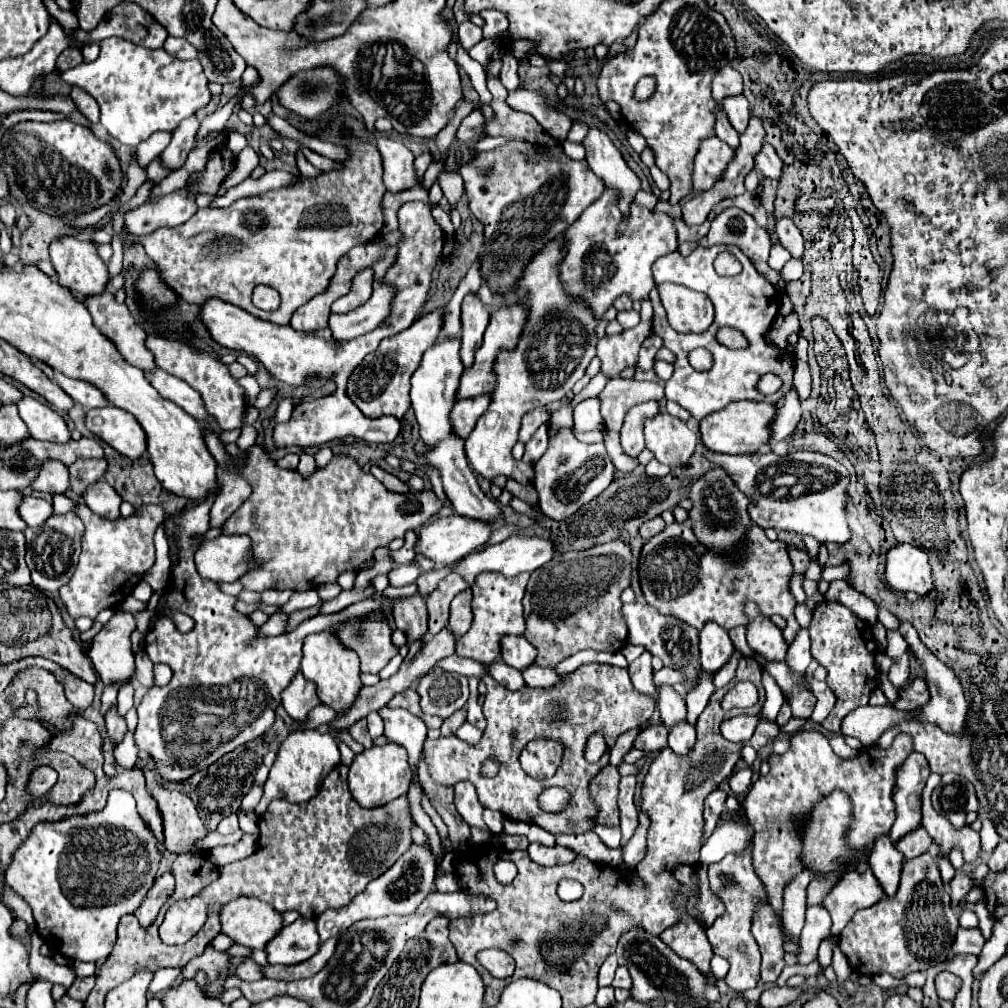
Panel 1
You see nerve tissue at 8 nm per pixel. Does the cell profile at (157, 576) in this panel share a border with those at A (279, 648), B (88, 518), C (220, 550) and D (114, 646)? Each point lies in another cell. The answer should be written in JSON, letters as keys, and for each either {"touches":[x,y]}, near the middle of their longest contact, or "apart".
{"A":{"touches":[170,578]},"B":{"touches":[154,549]},"C":"apart","D":"apart"}

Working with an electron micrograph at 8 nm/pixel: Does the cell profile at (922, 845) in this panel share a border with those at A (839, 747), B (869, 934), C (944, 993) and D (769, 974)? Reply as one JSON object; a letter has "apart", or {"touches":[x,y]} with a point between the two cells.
{"A":"apart","B":{"touches":[917,855]},"C":"apart","D":"apart"}

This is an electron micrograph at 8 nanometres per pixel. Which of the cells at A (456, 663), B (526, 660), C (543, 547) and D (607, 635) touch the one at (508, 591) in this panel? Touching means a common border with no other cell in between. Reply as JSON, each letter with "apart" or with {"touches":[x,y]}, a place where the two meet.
{"A":{"touches":[470,658]},"B":{"touches":[502,636]},"C":{"touches":[499,573]},"D":{"touches":[522,604]}}

